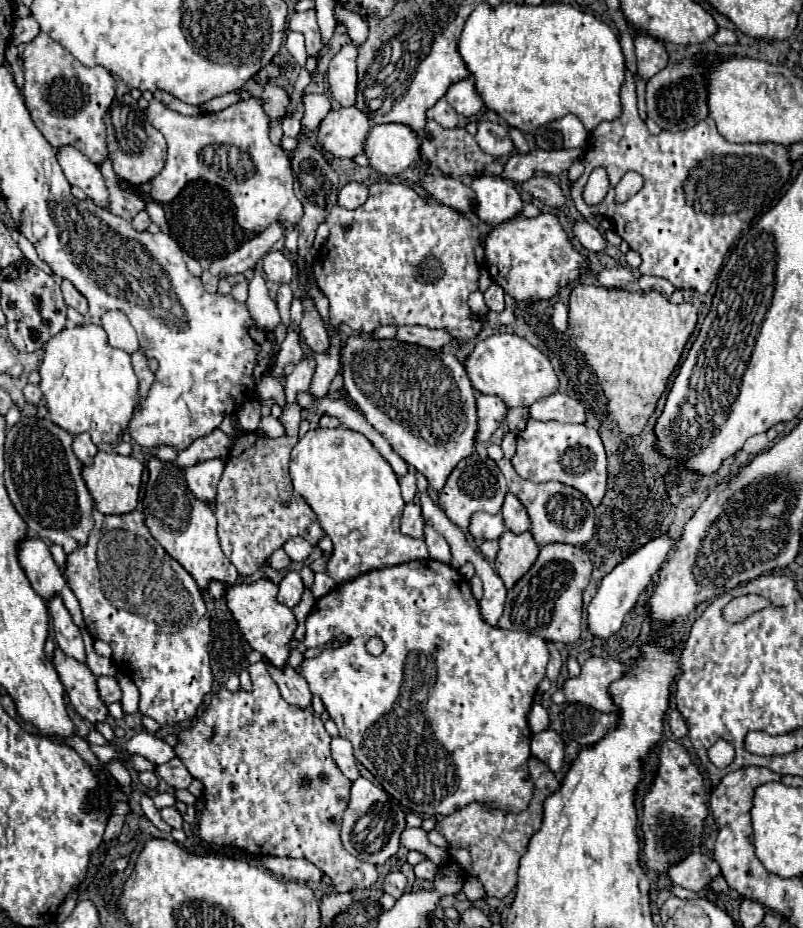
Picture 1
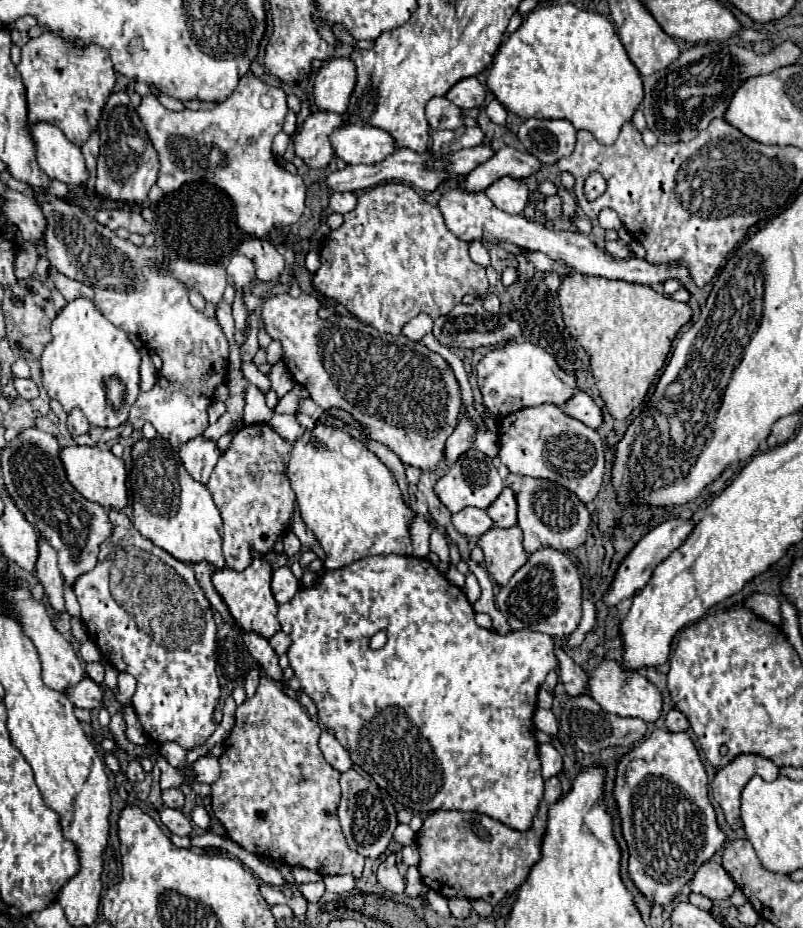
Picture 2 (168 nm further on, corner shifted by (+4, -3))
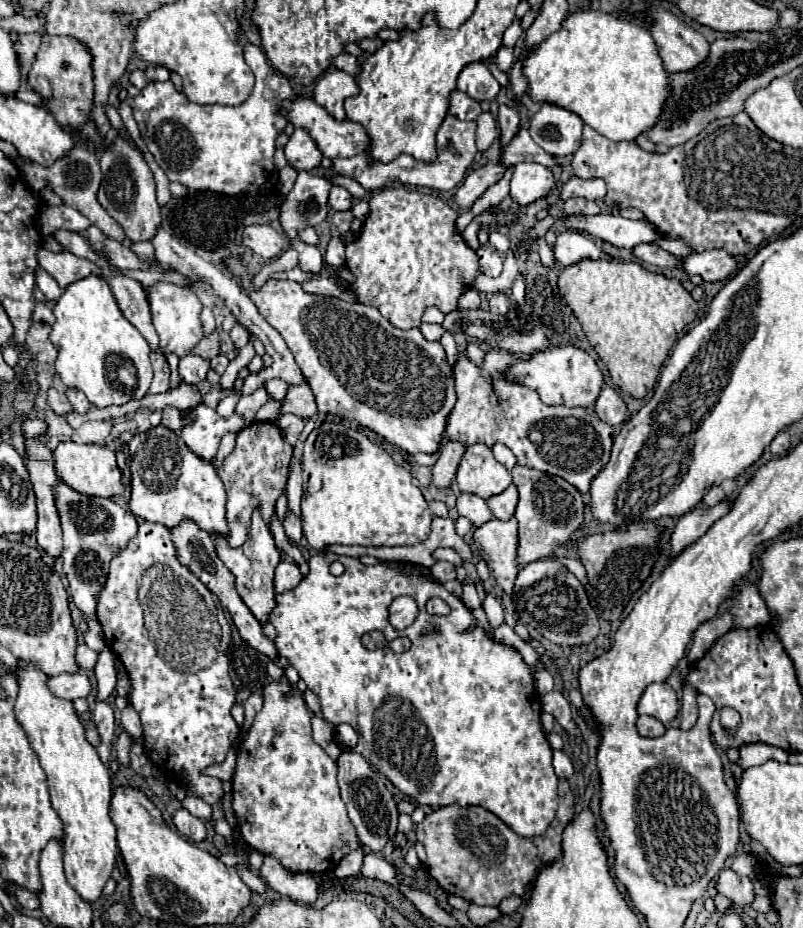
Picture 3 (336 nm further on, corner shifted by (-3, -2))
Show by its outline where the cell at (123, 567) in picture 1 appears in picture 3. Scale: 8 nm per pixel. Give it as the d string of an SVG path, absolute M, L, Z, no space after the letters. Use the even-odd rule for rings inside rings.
M139 524L137 536L117 558L113 558L109 580L97 604L97 618L103 626L109 650L119 654L121 662L129 672L131 690L127 698L141 718L143 744L151 762L165 776L177 780L187 792L199 796L207 804L213 806L221 802L221 780L203 774L203 770L213 764L221 764L239 736L239 726L231 716L231 708L235 706L235 688L229 678L227 658L227 650L231 644L231 628L219 598L209 592L199 582L199 578L193 576L177 560L169 530L163 524Z

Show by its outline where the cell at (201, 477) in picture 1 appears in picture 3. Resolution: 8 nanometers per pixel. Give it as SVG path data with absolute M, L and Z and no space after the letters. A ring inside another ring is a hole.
M197 404L189 410L181 410L181 416L189 414L193 416L193 422L185 424L179 430L179 436L203 460L213 460L219 448L219 440L227 432L239 432L243 428L243 418L239 414L233 414L231 418L221 418L207 404Z

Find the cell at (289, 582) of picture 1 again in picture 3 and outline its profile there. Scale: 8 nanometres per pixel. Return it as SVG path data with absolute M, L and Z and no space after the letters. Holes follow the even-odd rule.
M279 562L279 566L275 568L275 592L281 594L293 590L301 582L301 578L303 576L295 562Z

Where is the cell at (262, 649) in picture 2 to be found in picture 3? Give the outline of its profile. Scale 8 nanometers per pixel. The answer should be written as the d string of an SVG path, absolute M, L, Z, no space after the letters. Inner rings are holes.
M183 520L179 526L171 528L171 538L173 538L173 544L175 544L175 550L177 550L177 558L181 560L181 564L185 564L185 568L189 568L219 600L221 604L231 612L231 618L241 634L241 638L245 642L249 642L255 650L263 652L265 656L269 658L275 658L277 656L277 650L273 648L273 642L263 634L261 630L261 624L257 622L257 618L249 612L249 608L245 606L245 602L239 598L237 590L235 590L235 576L229 572L229 568L219 560L217 552L215 552L215 542L213 542L213 536L205 530L201 530L193 520Z

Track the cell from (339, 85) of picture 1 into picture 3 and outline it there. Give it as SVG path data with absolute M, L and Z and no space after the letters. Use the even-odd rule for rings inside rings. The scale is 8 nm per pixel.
M329 70L325 72L313 90L313 100L327 110L335 120L343 120L345 118L345 110L343 110L343 100L349 96L357 94L357 82L353 76L349 76L343 70Z

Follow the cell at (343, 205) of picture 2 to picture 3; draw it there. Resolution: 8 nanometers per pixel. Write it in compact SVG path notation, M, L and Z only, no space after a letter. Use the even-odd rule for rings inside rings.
M333 184L329 192L329 204L333 210L351 210L351 194L345 188Z

